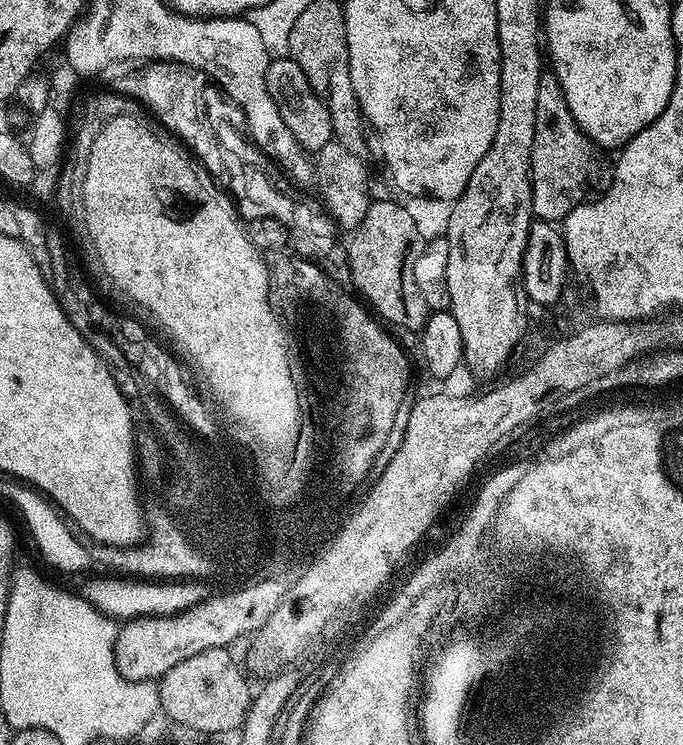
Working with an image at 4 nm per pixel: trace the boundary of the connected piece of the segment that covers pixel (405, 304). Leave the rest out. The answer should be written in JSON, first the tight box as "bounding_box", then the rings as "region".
{"bounding_box":[346,199,430,334],"region":[[[373,199],[366,210],[366,218],[362,218],[351,236],[352,241],[346,244],[346,268],[351,273],[355,291],[385,325],[393,324],[413,334],[419,333],[429,318],[430,310],[426,298],[422,298],[418,291],[414,262],[418,262],[418,254],[422,254],[426,241],[420,236],[405,205]]]}

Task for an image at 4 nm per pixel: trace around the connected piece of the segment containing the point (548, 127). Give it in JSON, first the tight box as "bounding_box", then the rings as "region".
{"bounding_box":[530,74,594,222],"region":[[[551,74],[541,75],[538,82],[538,106],[534,110],[534,146],[532,147],[532,157],[530,158],[530,166],[532,167],[532,214],[535,219],[563,222],[570,214],[570,210],[574,210],[577,204],[585,199],[584,187],[588,184],[588,171],[592,168],[592,152],[594,153],[594,145],[589,140],[588,135],[578,126],[578,122],[574,122],[574,114],[570,114],[570,106],[566,106],[566,98],[562,94],[560,83]]]}

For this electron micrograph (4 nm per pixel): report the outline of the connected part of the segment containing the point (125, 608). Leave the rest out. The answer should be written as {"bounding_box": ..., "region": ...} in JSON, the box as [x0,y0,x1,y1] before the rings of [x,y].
{"bounding_box":[78,578,211,620],"region":[[[90,578],[78,594],[84,600],[115,620],[129,620],[143,616],[171,616],[190,607],[194,607],[211,596],[209,589],[202,580],[135,580],[132,578]]]}

